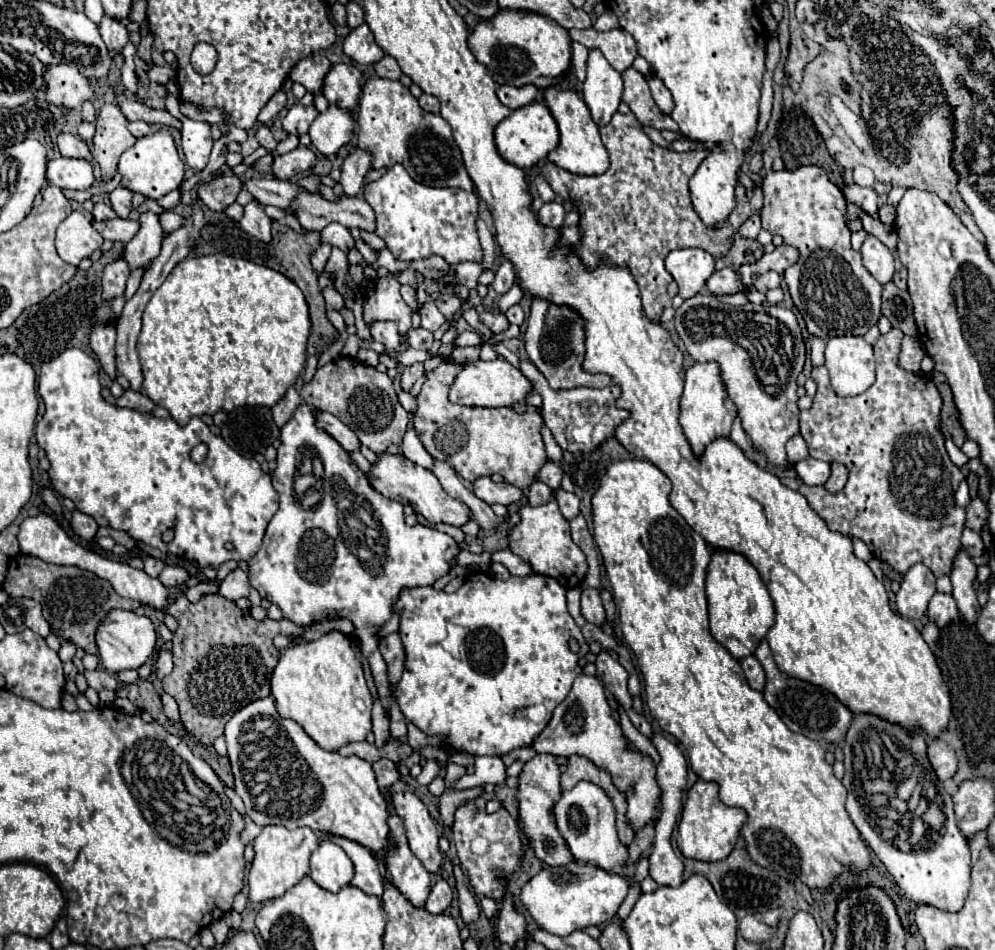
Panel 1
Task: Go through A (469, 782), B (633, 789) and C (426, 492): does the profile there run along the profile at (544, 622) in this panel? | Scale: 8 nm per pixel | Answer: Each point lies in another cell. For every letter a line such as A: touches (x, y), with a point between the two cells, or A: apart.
A: touches (488, 755)
B: touches (555, 708)
C: apart

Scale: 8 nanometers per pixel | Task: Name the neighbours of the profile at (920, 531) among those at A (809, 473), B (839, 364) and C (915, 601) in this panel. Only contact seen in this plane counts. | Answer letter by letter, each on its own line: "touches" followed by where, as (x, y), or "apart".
A: touches (820, 459)
B: touches (856, 394)
C: touches (925, 564)

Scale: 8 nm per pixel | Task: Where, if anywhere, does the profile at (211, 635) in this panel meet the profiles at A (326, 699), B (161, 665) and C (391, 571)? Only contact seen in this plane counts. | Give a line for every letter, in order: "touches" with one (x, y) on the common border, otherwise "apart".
A: touches (272, 672)
B: touches (172, 666)
C: touches (292, 622)

